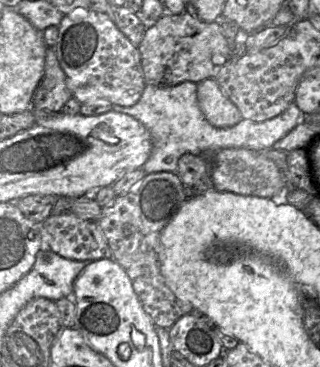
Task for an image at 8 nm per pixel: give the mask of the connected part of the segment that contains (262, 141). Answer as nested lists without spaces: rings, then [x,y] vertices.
[[[185,81],[171,87],[146,84],[138,102],[129,107],[113,105],[112,110],[129,115],[143,124],[152,139],[152,151],[141,167],[146,174],[176,172],[179,158],[185,153],[196,156],[213,155],[225,148],[248,148],[267,151],[286,136],[302,120],[302,112],[295,102],[278,116],[265,121],[242,119],[230,128],[218,128],[204,117],[197,99],[197,83]]]

